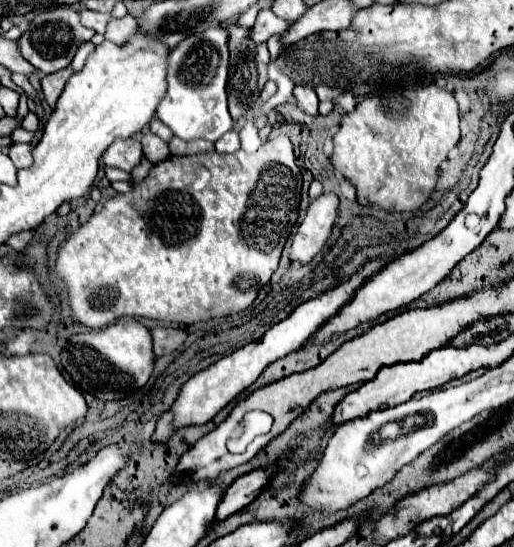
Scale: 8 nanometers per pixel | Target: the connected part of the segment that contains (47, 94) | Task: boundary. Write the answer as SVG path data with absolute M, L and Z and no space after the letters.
M66 67L66 69L60 69L60 71L56 71L56 73L50 73L50 75L44 75L44 77L42 77L44 101L46 101L50 107L56 105L62 89L64 89L64 85L66 85L66 79L68 79L72 73L74 73L74 71L70 71L70 67Z

